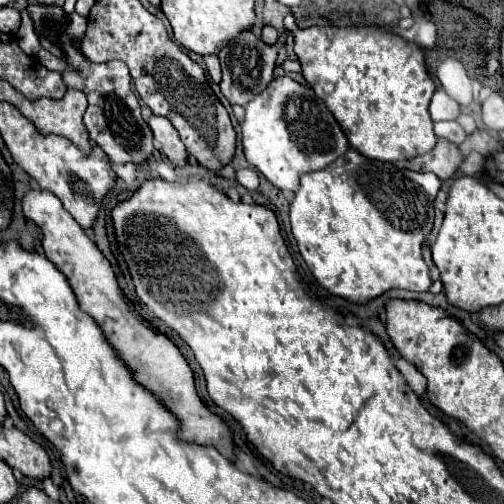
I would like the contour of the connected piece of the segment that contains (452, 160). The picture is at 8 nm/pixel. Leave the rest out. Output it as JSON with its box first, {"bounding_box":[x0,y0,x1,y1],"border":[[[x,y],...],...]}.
{"bounding_box":[406,139,464,181],"border":[[[438,139],[430,153],[408,159],[406,165],[412,171],[422,171],[422,173],[432,171],[440,179],[448,181],[462,161],[464,161],[464,157],[460,155],[460,151],[458,151],[458,147],[454,143],[448,143],[446,139]]]}

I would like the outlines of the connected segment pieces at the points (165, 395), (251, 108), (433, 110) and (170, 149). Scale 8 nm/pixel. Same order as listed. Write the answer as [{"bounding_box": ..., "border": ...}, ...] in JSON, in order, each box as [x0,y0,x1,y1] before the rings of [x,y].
[{"bounding_box":[22,189,236,463],"border":[[[30,189],[22,201],[22,207],[24,215],[42,229],[44,253],[70,283],[80,309],[96,321],[106,341],[116,349],[118,357],[132,371],[134,381],[146,391],[150,391],[160,401],[160,405],[164,405],[178,419],[178,439],[186,443],[216,447],[226,459],[234,463],[236,445],[232,433],[224,425],[224,421],[212,411],[208,411],[200,401],[190,365],[166,335],[164,339],[156,339],[154,331],[138,317],[134,317],[132,309],[128,309],[128,301],[124,299],[124,293],[116,281],[110,261],[100,253],[100,249],[94,245],[88,233],[82,231],[74,217],[62,207],[62,201],[48,191]]]},{"bounding_box":[242,77,350,193],"border":[[[290,77],[274,79],[266,91],[256,95],[256,99],[248,103],[246,119],[242,123],[242,145],[244,145],[244,155],[250,165],[254,165],[274,187],[282,191],[292,191],[292,193],[298,191],[302,173],[320,171],[328,167],[334,159],[344,155],[350,147],[344,131],[340,129],[334,115],[326,109],[324,101],[318,99],[310,87],[304,87]]]},{"bounding_box":[430,89,460,121],"border":[[[438,89],[430,103],[430,115],[432,115],[432,121],[456,119],[460,115],[460,105],[444,89]]]},{"bounding_box":[148,115,188,167],"border":[[[158,115],[150,117],[148,121],[150,129],[154,131],[154,141],[160,147],[160,151],[176,165],[176,167],[184,167],[188,161],[188,153],[184,143],[178,137],[178,131],[172,127],[172,123],[168,119],[162,119]]]}]

